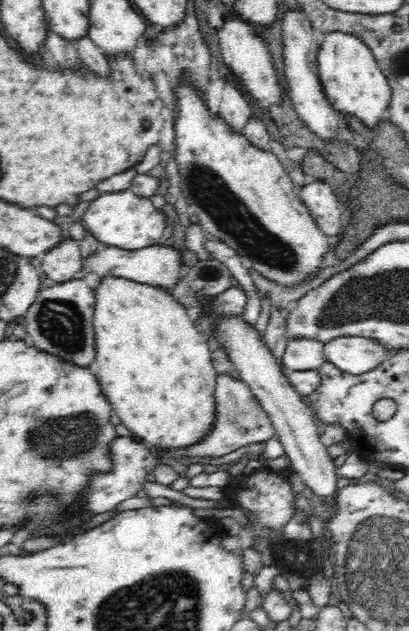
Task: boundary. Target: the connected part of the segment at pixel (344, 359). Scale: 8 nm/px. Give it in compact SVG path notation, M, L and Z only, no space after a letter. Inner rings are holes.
M338 336L323 342L323 356L327 363L350 375L372 371L386 359L377 343L358 336Z

